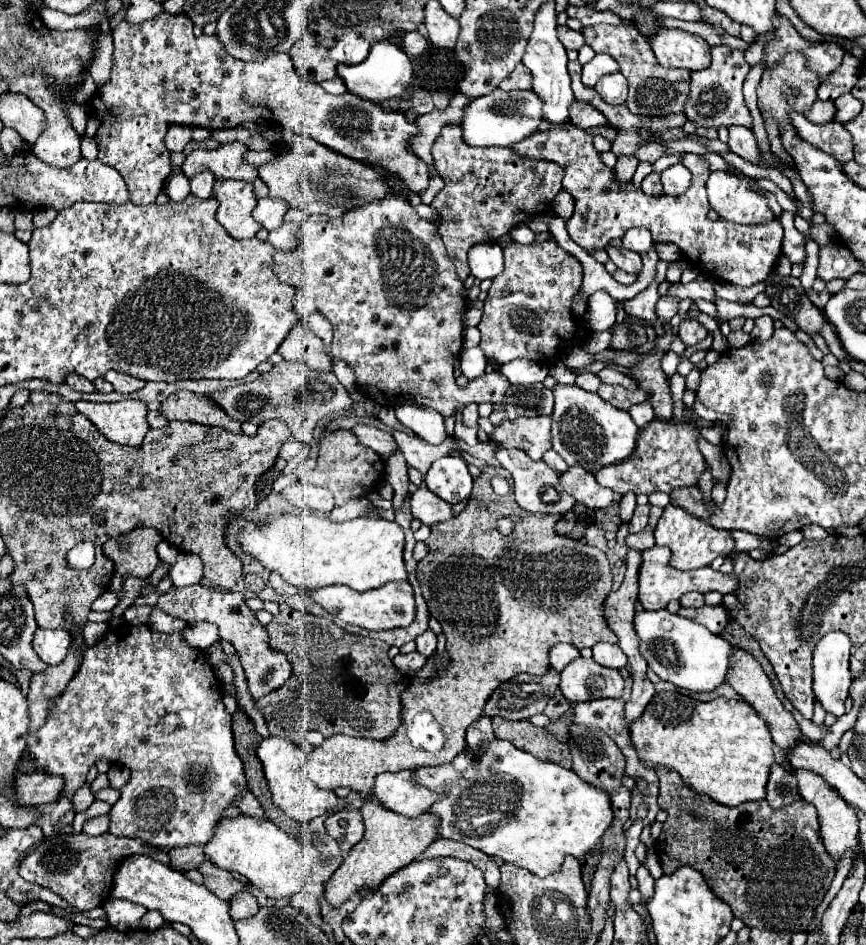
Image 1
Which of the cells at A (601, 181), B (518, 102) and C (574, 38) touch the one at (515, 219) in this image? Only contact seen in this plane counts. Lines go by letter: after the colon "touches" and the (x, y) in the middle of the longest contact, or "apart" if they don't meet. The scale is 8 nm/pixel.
A: touches (543, 160)
B: touches (477, 146)
C: apart

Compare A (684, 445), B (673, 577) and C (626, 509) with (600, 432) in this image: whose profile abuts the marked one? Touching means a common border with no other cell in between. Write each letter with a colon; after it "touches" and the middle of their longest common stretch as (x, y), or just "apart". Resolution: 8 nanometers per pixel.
A: touches (623, 459)
B: apart
C: apart

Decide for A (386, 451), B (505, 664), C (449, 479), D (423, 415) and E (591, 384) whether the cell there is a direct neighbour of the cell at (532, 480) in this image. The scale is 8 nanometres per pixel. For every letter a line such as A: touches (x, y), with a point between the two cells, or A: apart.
A: apart
B: touches (531, 511)
C: apart
D: apart
E: apart

